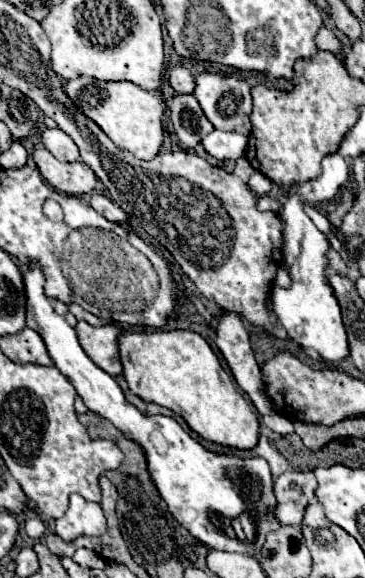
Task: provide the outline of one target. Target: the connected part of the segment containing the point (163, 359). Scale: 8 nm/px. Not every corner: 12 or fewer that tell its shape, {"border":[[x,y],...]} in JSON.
{"border":[[125,332],[129,390],[251,450],[259,420],[199,334]]}

